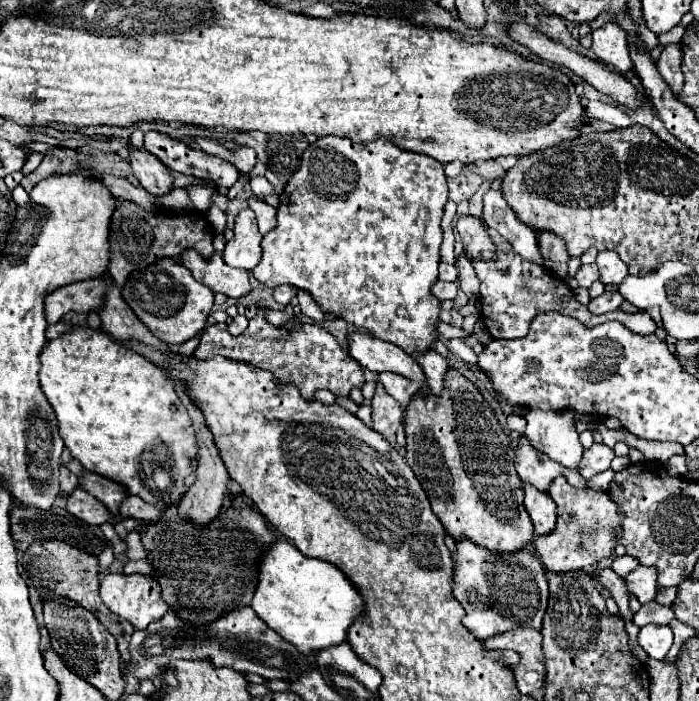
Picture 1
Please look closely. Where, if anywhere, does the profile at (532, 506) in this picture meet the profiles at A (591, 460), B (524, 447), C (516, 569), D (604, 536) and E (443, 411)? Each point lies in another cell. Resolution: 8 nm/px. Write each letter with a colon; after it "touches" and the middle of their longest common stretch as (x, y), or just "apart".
A: apart
B: touches (535, 487)
C: apart
D: touches (556, 515)
E: touches (526, 510)

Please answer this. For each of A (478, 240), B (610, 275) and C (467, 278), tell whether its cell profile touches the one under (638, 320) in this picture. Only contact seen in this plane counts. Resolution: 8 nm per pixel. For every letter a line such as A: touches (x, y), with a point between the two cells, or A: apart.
A: touches (494, 248)
B: apart
C: touches (477, 278)

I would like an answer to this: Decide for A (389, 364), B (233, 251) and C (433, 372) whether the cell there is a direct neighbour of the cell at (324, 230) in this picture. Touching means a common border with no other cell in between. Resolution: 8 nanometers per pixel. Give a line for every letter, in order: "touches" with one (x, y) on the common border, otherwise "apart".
A: touches (384, 340)
B: touches (261, 254)
C: touches (422, 353)

